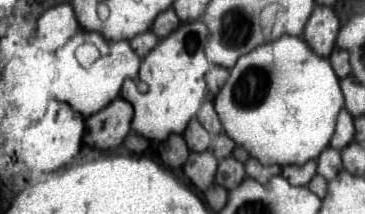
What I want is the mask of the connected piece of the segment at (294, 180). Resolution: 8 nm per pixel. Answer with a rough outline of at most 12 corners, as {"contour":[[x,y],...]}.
{"contour":[[317,162],[283,166],[283,178],[295,186],[307,186],[317,172]]}

